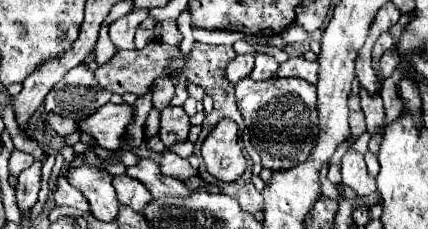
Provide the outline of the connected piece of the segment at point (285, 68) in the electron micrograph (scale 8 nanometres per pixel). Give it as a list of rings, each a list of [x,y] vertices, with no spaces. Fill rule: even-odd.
[[[293,57],[281,63],[273,77],[301,77],[309,83],[315,83],[317,81],[317,63],[315,61],[311,63],[303,57]]]

